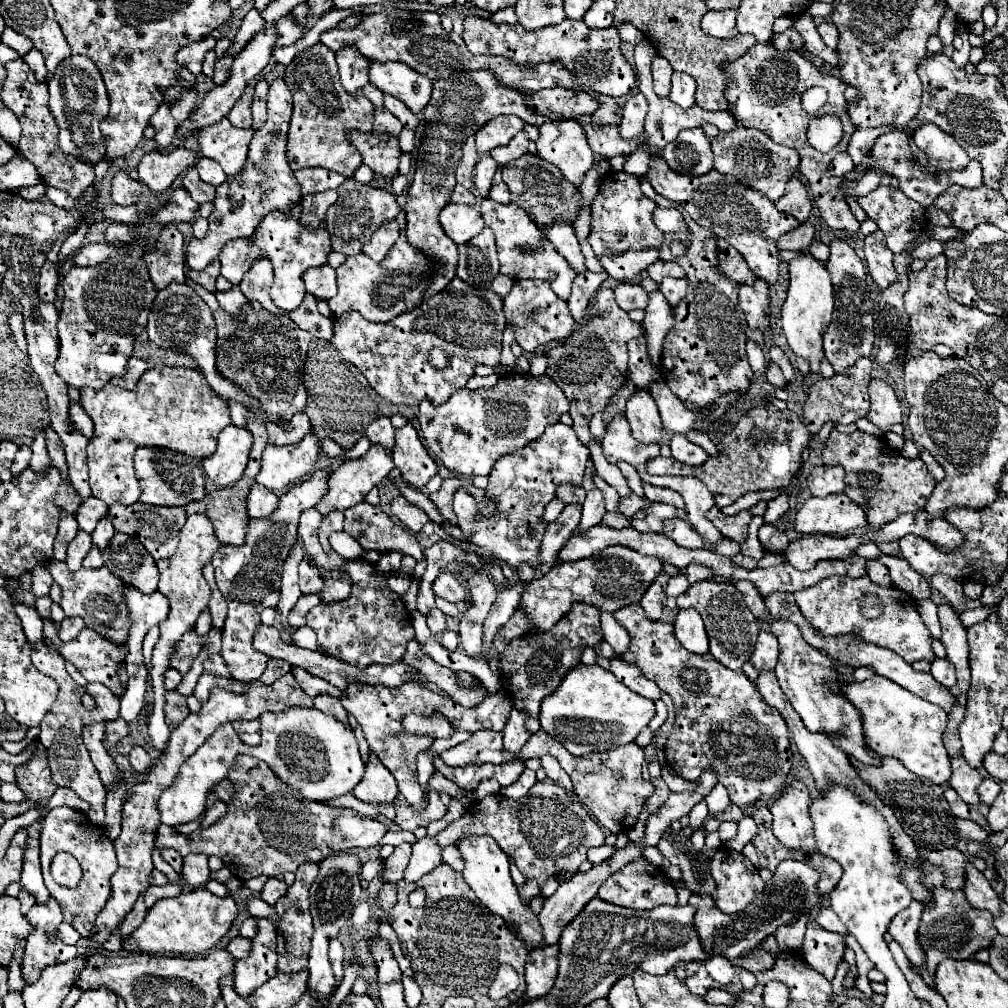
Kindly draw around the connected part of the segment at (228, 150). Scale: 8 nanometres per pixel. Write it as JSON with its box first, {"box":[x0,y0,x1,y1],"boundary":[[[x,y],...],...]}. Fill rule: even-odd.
{"box":[196,117,252,177],"boundary":[[[226,117],[220,123],[196,133],[200,155],[218,161],[224,173],[230,177],[242,171],[252,135],[252,129],[238,129]]]}

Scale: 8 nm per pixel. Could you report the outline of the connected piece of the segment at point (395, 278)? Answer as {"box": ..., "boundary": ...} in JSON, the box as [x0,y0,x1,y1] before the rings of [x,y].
{"box":[328,209,432,323],"boundary":[[[400,209],[396,217],[400,225],[400,237],[390,249],[390,253],[384,257],[384,261],[374,263],[368,255],[352,255],[346,259],[344,265],[336,269],[338,275],[338,295],[328,301],[334,315],[346,313],[346,311],[358,311],[368,321],[386,323],[400,313],[412,311],[414,307],[420,307],[424,303],[424,285],[428,285],[428,273],[432,273],[432,261],[420,253],[420,249],[414,249],[404,237],[406,229],[406,213]]]}

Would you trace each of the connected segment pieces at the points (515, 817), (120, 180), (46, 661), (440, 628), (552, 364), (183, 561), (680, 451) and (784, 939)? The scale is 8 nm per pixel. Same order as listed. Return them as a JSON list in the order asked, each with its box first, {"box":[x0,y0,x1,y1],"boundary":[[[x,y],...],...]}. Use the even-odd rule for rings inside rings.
[{"box":[436,781,604,885],"boundary":[[[536,781],[536,785],[524,797],[524,803],[512,801],[504,795],[490,795],[472,803],[466,813],[438,833],[436,839],[444,848],[456,843],[460,837],[482,833],[496,839],[498,847],[514,859],[522,875],[536,879],[540,885],[560,871],[578,871],[582,861],[586,861],[586,851],[590,847],[604,845],[604,831],[590,817],[584,805],[560,785],[542,781]]]},{"box":[110,171,142,205],"boundary":[[[120,171],[112,177],[112,191],[110,191],[110,197],[116,205],[134,205],[138,203],[140,199],[140,193],[142,193],[142,185],[140,181],[132,179],[128,173]]]},{"box":[14,603,106,825],"boundary":[[[14,603],[16,605],[16,613],[18,617],[22,619],[22,625],[24,625],[24,633],[28,637],[30,643],[34,643],[34,651],[32,651],[32,663],[36,665],[36,669],[40,669],[42,673],[50,675],[56,679],[60,691],[58,691],[58,697],[52,705],[52,709],[44,715],[44,721],[40,723],[40,743],[46,747],[48,751],[48,761],[50,761],[50,771],[52,771],[52,778],[57,787],[70,787],[80,799],[88,801],[90,803],[90,809],[88,809],[88,819],[94,823],[94,825],[104,825],[104,803],[106,803],[106,791],[104,791],[104,785],[102,781],[92,775],[96,773],[92,761],[90,761],[90,755],[88,755],[88,749],[82,747],[82,741],[80,741],[80,731],[86,723],[86,715],[92,715],[90,711],[84,709],[82,705],[82,695],[84,695],[84,687],[76,685],[76,681],[68,675],[66,667],[64,667],[64,659],[52,651],[48,645],[44,645],[44,637],[42,637],[42,619],[38,617],[38,613],[22,603]]]},{"box":[426,609,446,635],"boundary":[[[434,609],[434,611],[426,617],[426,621],[428,621],[428,627],[430,627],[430,631],[432,631],[434,635],[444,633],[444,629],[446,629],[446,617],[444,617],[444,613],[442,613],[440,609]]]},{"box":[544,289,644,447],"boundary":[[[600,289],[590,305],[588,321],[584,325],[574,325],[572,337],[568,341],[560,341],[558,345],[544,351],[548,359],[546,375],[552,377],[552,381],[564,391],[564,395],[570,401],[570,417],[574,421],[574,431],[578,439],[588,447],[594,441],[594,435],[588,429],[588,423],[592,415],[604,411],[604,407],[610,403],[610,397],[616,395],[616,391],[624,385],[628,375],[628,349],[626,343],[638,335],[644,335],[644,329],[640,323],[630,321],[628,313],[622,311],[614,301],[612,289]]]},{"box":[148,513,222,753],"boundary":[[[196,513],[196,515],[190,515],[184,523],[184,527],[180,529],[180,543],[174,551],[172,557],[164,559],[164,561],[158,561],[158,571],[160,571],[160,581],[158,581],[158,591],[170,601],[170,613],[166,617],[166,621],[162,621],[158,627],[160,627],[160,639],[154,647],[154,655],[152,655],[152,687],[154,687],[154,695],[156,695],[156,701],[154,701],[154,711],[150,715],[150,723],[148,723],[148,733],[150,733],[150,743],[154,747],[154,751],[162,753],[166,749],[166,741],[168,741],[168,735],[170,735],[170,729],[166,725],[166,719],[164,719],[164,685],[162,685],[162,679],[164,679],[164,671],[168,669],[168,663],[170,663],[170,657],[174,653],[174,645],[180,641],[180,637],[190,631],[200,615],[202,609],[208,607],[208,601],[210,601],[210,587],[206,583],[206,579],[202,577],[202,567],[206,563],[210,563],[212,555],[222,547],[222,543],[216,539],[214,535],[214,529],[212,529],[212,523],[208,521],[208,517],[204,513]]]},{"box":[670,435,708,465],"boundary":[[[674,435],[670,441],[670,449],[672,449],[672,457],[686,465],[702,465],[708,459],[708,453],[696,443],[688,441],[684,435]]]},{"box":[776,913,808,953],"boundary":[[[804,913],[798,923],[790,925],[790,927],[780,927],[780,929],[778,929],[776,941],[778,941],[778,945],[780,945],[782,951],[795,953],[795,951],[798,951],[798,949],[802,947],[808,920],[808,913]]]}]

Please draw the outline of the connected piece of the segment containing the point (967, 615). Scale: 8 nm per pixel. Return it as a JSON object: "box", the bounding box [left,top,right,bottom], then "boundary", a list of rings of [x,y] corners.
{"box":[960,607,992,629],"boundary":[[[986,607],[962,611],[962,613],[960,613],[960,621],[962,621],[962,625],[968,629],[968,627],[972,627],[972,625],[976,625],[976,623],[982,623],[990,613],[992,613],[992,609],[986,609]]]}

